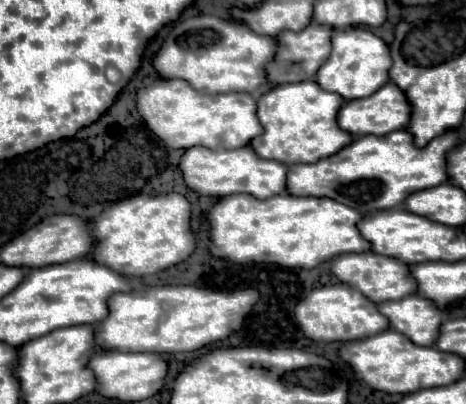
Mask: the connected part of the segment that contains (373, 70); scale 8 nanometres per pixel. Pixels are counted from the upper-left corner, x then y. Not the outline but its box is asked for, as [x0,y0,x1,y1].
[317,27,391,101]

